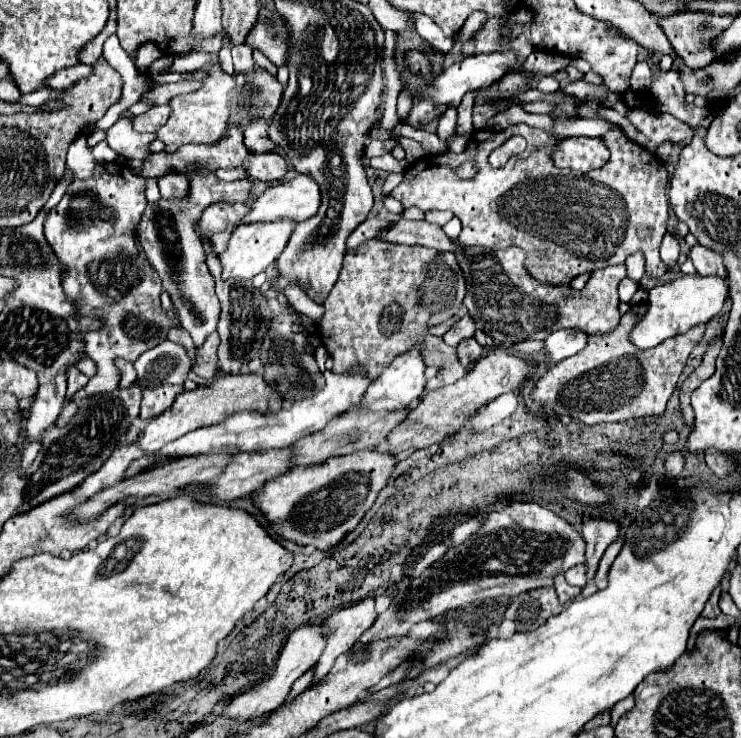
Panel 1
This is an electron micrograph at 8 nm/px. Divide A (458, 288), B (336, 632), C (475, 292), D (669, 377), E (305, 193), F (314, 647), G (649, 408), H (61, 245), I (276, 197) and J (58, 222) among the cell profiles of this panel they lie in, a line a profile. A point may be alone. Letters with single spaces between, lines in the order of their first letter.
A
B
C
D G
E I
F
H J

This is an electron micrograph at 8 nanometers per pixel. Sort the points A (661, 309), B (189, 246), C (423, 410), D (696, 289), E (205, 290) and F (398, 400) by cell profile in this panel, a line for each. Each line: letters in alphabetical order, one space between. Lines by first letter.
A D
B E
C
F

